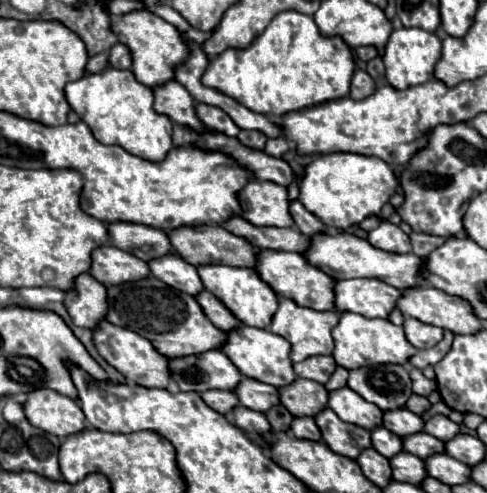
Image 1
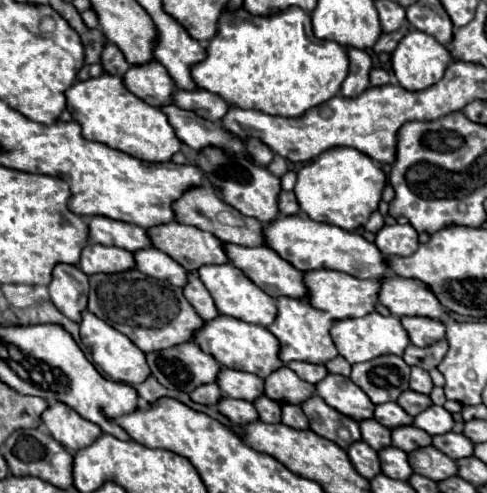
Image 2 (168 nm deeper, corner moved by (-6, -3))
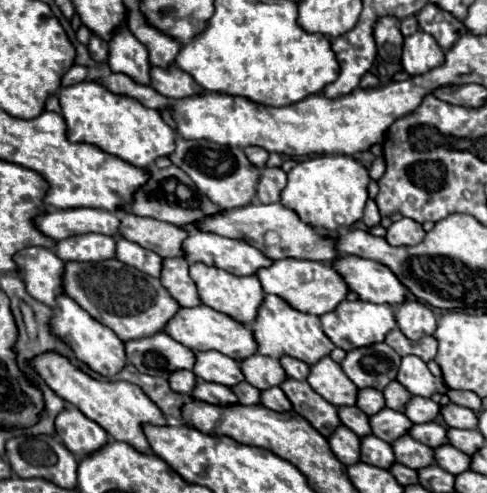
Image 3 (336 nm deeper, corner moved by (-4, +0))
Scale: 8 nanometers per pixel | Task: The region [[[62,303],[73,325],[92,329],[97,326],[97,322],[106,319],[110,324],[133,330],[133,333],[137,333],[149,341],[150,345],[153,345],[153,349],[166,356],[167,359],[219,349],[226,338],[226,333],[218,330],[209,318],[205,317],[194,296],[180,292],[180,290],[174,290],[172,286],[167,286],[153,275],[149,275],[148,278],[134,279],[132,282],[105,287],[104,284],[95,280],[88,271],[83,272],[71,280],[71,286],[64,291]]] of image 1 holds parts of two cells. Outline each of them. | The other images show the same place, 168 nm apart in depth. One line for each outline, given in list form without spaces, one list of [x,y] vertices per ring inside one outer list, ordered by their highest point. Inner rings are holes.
[[[83,272],[71,280],[71,286],[64,291],[62,303],[69,314],[73,325],[90,328],[97,326],[97,322],[104,320],[106,315],[106,287],[89,274]]]
[[[153,275],[106,286],[105,319],[115,326],[133,330],[133,333],[149,341],[153,349],[167,359],[219,349],[226,338],[226,333],[218,330],[209,318],[205,317],[194,296],[174,290]]]

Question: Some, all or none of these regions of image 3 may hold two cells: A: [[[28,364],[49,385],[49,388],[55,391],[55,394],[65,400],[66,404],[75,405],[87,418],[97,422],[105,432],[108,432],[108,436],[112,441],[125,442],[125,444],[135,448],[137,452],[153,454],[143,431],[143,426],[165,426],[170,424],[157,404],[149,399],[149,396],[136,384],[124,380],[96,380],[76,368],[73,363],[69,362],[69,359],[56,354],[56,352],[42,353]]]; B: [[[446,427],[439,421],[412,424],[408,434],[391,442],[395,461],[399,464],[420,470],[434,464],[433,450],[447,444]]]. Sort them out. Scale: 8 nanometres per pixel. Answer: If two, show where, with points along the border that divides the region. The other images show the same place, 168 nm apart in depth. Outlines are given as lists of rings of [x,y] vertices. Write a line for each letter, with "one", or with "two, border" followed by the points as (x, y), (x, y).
A: one
B: two, border (408, 435), (429, 445), (433, 449)

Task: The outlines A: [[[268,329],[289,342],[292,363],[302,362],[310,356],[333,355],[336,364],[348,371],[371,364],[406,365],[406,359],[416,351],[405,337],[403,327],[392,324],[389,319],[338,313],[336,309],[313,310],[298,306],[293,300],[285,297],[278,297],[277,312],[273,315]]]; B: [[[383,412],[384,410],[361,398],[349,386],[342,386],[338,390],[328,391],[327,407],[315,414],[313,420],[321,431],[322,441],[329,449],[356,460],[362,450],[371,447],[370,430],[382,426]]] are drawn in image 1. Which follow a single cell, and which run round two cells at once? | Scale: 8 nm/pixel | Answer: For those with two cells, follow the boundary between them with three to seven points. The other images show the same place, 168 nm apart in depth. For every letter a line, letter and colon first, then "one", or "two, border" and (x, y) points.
A: two, border (340, 313), (338, 322), (331, 330), (333, 340), (332, 354)
B: two, border (327, 407), (330, 407), (344, 421), (360, 425), (369, 431)

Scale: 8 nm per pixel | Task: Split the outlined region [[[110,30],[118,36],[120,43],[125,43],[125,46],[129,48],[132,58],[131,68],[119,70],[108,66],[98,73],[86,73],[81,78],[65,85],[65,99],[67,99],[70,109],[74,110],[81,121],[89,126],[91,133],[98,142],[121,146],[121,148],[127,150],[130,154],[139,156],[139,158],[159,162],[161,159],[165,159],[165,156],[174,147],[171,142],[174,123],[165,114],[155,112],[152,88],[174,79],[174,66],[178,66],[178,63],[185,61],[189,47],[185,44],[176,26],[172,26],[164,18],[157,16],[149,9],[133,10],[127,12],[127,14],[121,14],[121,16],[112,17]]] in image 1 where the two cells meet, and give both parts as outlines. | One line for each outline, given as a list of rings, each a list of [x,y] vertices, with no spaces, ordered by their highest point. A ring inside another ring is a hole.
[[[149,9],[133,10],[121,16],[112,17],[110,30],[118,36],[120,43],[125,43],[131,53],[132,70],[137,81],[149,88],[161,86],[161,83],[174,79],[174,66],[184,62],[189,52],[176,26],[166,22]]]
[[[108,66],[98,73],[86,73],[68,82],[64,89],[70,109],[91,129],[98,142],[121,146],[130,154],[151,162],[159,162],[173,149],[172,128],[174,123],[158,114],[153,108],[153,89],[137,81],[132,70],[119,70]]]

